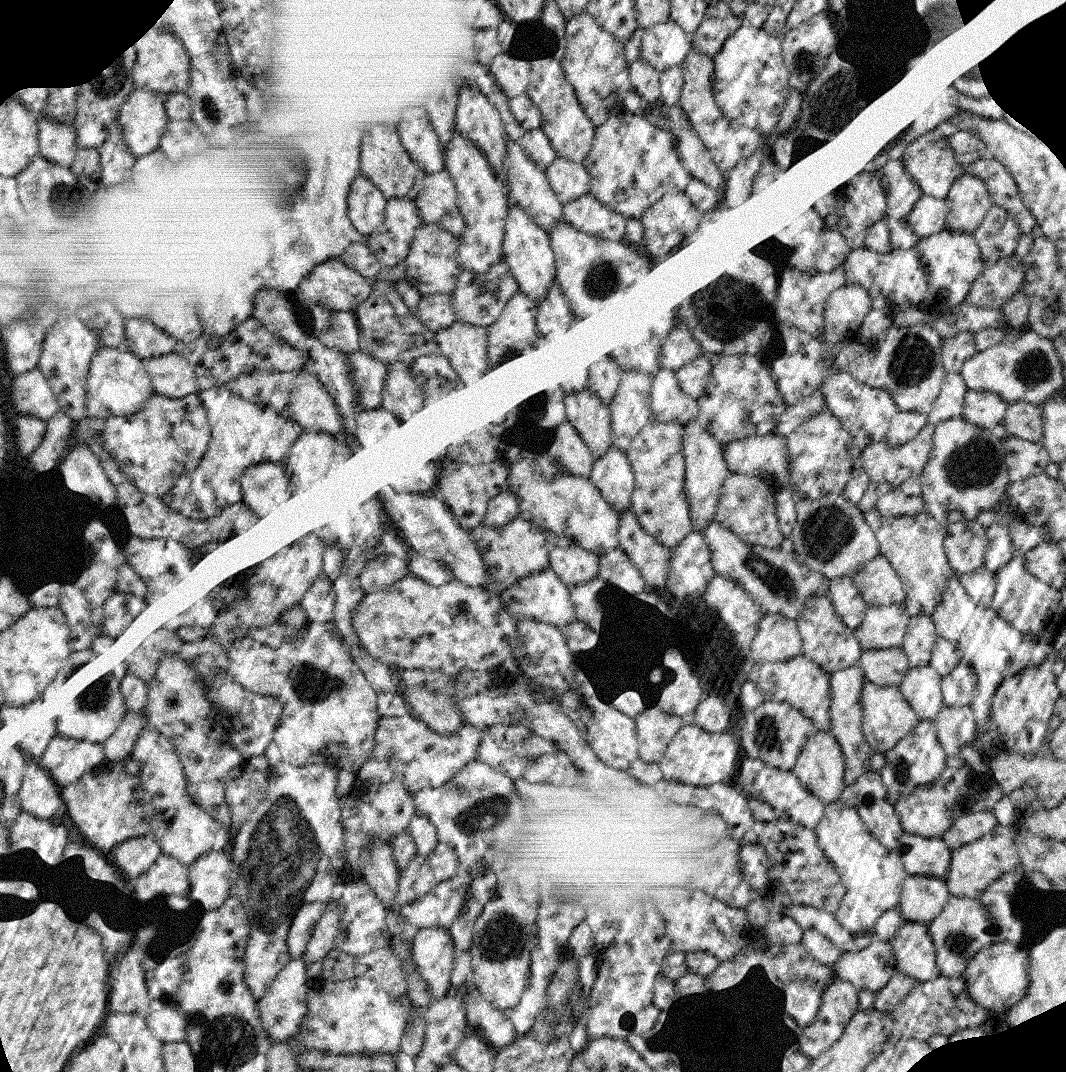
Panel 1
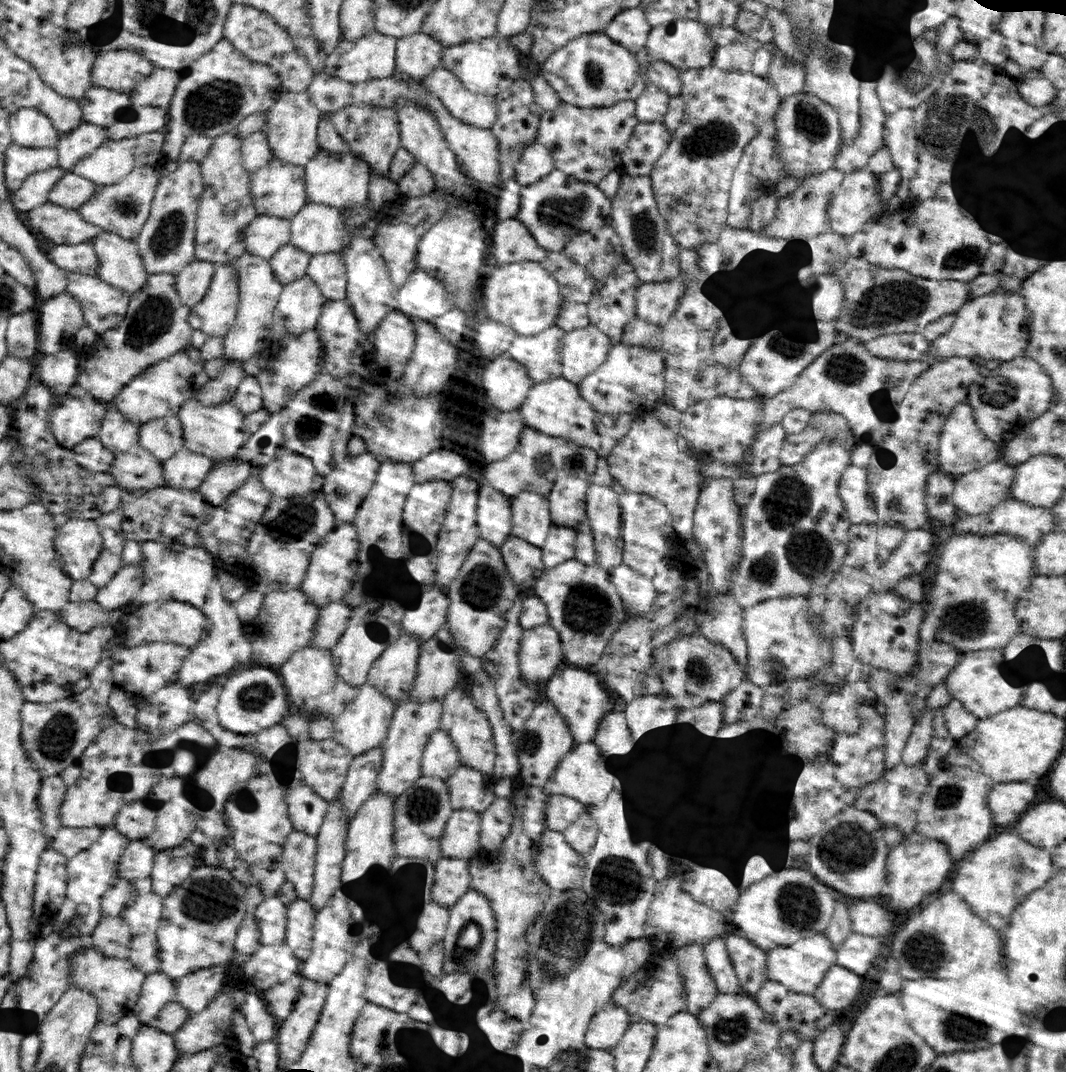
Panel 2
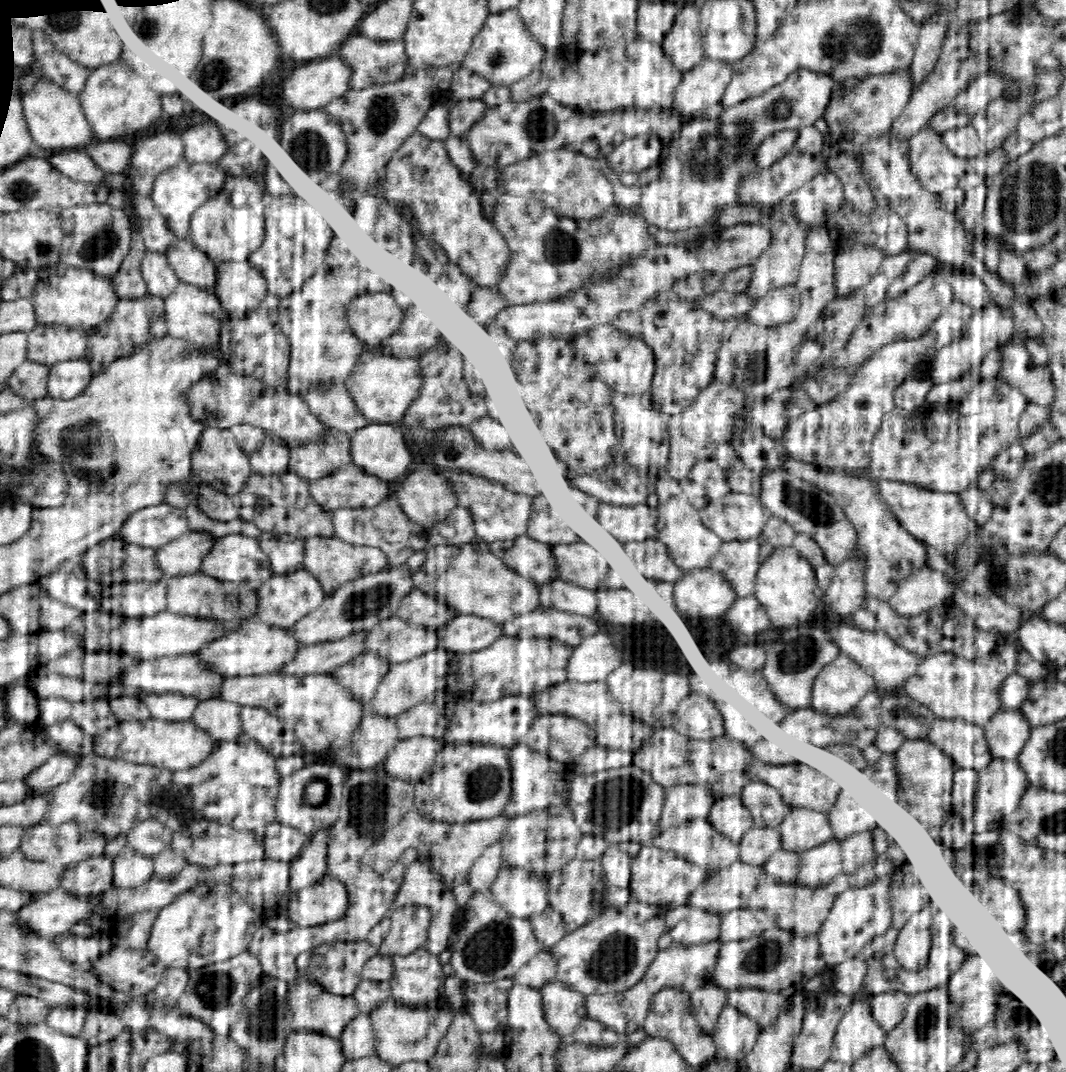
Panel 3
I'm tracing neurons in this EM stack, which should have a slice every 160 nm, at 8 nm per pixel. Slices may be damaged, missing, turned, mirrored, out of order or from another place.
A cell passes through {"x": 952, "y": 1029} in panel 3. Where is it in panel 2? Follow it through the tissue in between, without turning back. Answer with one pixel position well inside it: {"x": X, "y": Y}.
{"x": 120, "y": 71}

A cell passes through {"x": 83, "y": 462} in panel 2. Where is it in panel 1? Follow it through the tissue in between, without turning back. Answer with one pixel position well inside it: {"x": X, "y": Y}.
{"x": 1026, "y": 365}

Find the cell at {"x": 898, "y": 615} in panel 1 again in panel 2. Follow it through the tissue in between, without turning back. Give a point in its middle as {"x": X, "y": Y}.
{"x": 300, "y": 303}

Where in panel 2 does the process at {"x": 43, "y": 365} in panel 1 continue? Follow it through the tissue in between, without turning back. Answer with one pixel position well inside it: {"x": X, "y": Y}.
{"x": 800, "y": 968}

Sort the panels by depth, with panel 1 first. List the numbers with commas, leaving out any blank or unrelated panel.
1, 3, 2

